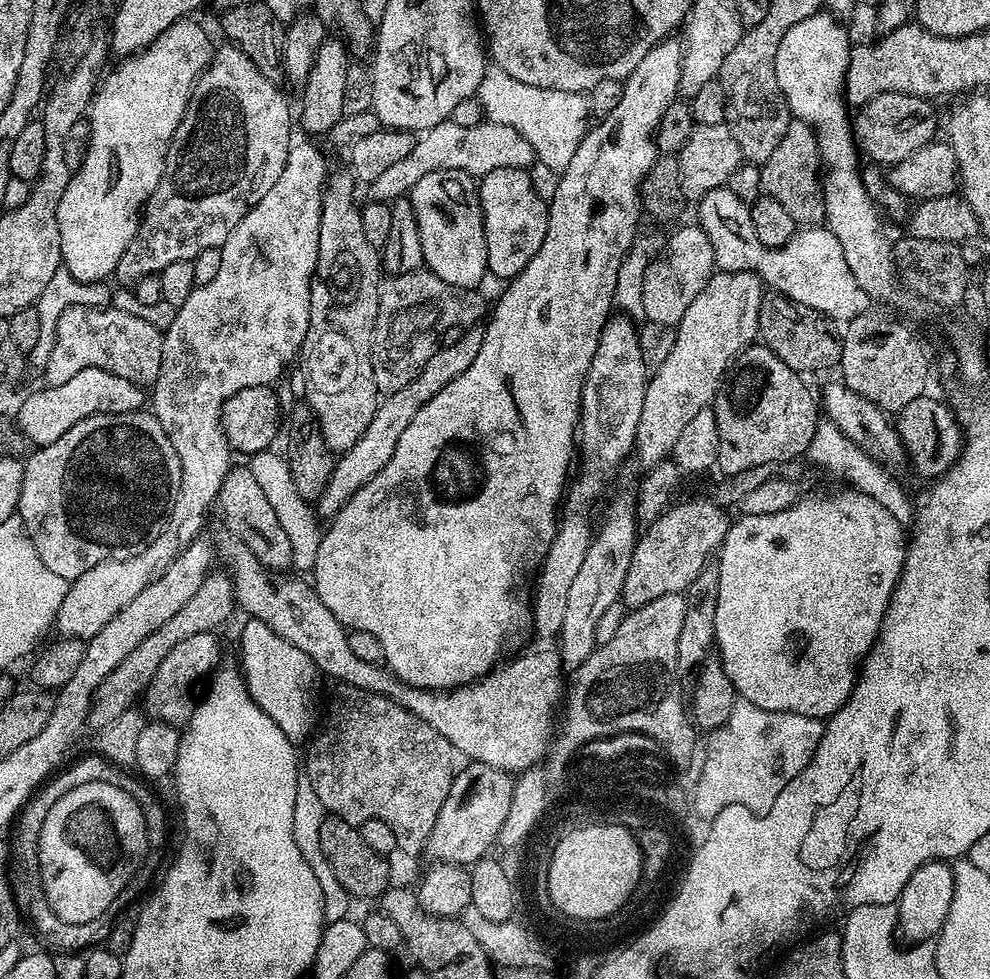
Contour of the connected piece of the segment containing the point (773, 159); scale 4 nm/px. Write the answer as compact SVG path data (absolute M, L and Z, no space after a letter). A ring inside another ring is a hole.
M793 119L777 149L761 165L763 193L786 209L798 226L816 226L824 218L824 185L816 132L806 122Z

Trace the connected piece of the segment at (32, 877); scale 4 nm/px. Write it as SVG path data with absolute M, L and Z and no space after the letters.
M99 754L84 756L81 760L76 760L72 765L70 764L61 767L51 779L41 784L36 793L20 809L20 815L14 824L16 833L13 834L12 840L10 839L10 863L8 865L8 880L12 883L14 902L21 917L27 923L28 920L32 923L32 928L40 935L42 943L49 944L49 946L44 946L49 949L60 948L56 950L64 954L76 954L81 950L103 945L111 932L114 920L111 915L105 914L94 918L90 922L82 922L81 924L62 922L62 918L58 918L58 914L54 914L54 910L46 902L44 887L40 882L38 842L42 834L42 822L46 822L46 814L50 810L50 806L54 806L54 802L58 802L58 798L70 794L70 790L74 790L74 786L86 786L86 782L110 782L110 786L118 786L122 790L126 790L126 794L130 794L130 798L134 798L134 802L138 802L138 806L144 811L148 844L156 844L156 848L166 848L169 843L168 816L164 813L164 808L160 805L159 798L147 788L149 785L143 779L137 778L131 771L111 764Z

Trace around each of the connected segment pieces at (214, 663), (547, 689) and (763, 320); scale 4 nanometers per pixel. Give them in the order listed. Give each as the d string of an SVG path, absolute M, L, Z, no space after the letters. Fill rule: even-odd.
M216 632L194 634L185 641L178 642L178 646L174 646L174 650L170 650L170 654L166 654L165 661L158 666L154 678L150 678L150 686L142 697L143 711L152 720L160 720L164 724L177 726L187 724L197 706L198 689L201 687L202 681L211 677L221 663L218 637ZM200 679L202 679L201 684ZM196 687L198 687L197 692Z
M231 534L225 537L218 544L218 556L224 559L223 567L232 577L239 611L248 612L244 614L253 620L266 622L274 634L298 646L298 650L311 658L325 677L333 676L341 680L341 685L370 690L398 702L398 706L410 710L410 714L439 730L459 755L461 752L468 756L464 758L477 764L521 773L535 769L539 765L536 763L547 754L552 715L564 688L564 680L560 677L562 665L555 651L528 652L518 657L509 668L497 667L477 683L440 690L434 695L433 689L403 684L387 667L362 662L362 658L357 658L350 650L344 625L326 610L326 602L318 598L315 587L304 581L307 579L296 574L273 575L239 537Z
M765 295L760 307L758 336L765 348L778 354L778 358L782 358L782 362L786 362L786 366L795 372L809 374L808 372L820 372L823 368L835 369L839 365L842 332L837 321L785 296Z

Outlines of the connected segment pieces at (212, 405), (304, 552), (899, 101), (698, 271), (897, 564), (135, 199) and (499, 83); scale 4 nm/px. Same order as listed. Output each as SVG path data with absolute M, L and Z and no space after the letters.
M293 143L286 158L286 166L274 186L230 230L226 242L218 249L220 265L218 274L205 284L197 284L196 288L182 302L174 314L174 322L163 331L162 366L158 370L158 378L150 388L150 411L162 422L162 430L166 430L166 438L170 438L170 446L174 446L174 454L178 454L180 463L180 489L178 498L174 498L174 506L169 512L166 523L160 533L151 540L138 554L125 560L107 560L82 574L68 585L66 598L62 598L62 606L56 615L55 631L69 640L91 640L118 610L130 606L150 582L162 578L166 574L166 566L186 550L193 540L201 535L200 527L204 524L204 515L213 511L217 503L219 488L226 479L229 469L234 464L234 453L228 447L226 434L220 425L222 406L226 398L238 394L238 390L246 390L250 386L275 385L275 380L288 368L288 363L299 357L304 346L306 330L310 322L310 290L312 275L316 273L318 262L318 230L322 222L322 198L324 185L330 175L328 160L312 144Z
M276 450L258 452L251 457L250 467L255 481L258 482L263 493L266 494L271 509L277 514L279 524L282 525L283 532L290 541L291 567L300 574L311 573L316 566L318 546L322 535L322 524L319 524L321 521L318 519L315 507L309 501L304 500L302 494L298 494L297 488L294 487L294 478L290 474L290 466L287 459L282 458L281 453L279 456Z
M887 92L870 98L870 102L859 105L854 112L854 135L859 151L868 156L876 164L891 166L902 162L902 158L910 158L914 150L922 150L922 146L933 143L936 136L936 112L932 109L933 101L923 96L911 96L905 92Z
M691 222L680 228L664 244L657 256L653 255L646 266L646 279L642 282L643 319L662 322L662 326L675 328L682 322L682 314L690 310L690 302L706 290L706 282L717 271L714 246L700 229L699 223Z
M836 486L840 488L828 488L825 492L812 492L809 496L801 495L786 510L778 510L778 514L758 514L757 516L741 515L740 520L733 519L728 526L728 533L723 544L720 545L718 553L718 610L714 618L714 626L716 627L715 651L718 653L720 665L726 670L726 674L730 678L730 682L734 686L737 697L741 700L748 700L754 706L762 706L762 710L774 710L775 712L789 712L790 714L806 714L806 718L818 718L827 721L828 717L833 716L850 698L850 694L856 685L858 675L858 665L868 655L869 650L874 646L877 634L880 633L880 627L884 621L884 615L888 612L888 603L894 594L896 584L900 581L900 574L904 569L904 554L906 551L906 528L905 525L898 522L898 518L894 518L894 514L890 514L890 510L886 510L886 506L874 502L874 498L870 498L870 494L862 494L857 488L847 486Z
M185 18L167 28L149 48L121 59L120 65L103 77L90 109L92 133L88 153L80 167L73 171L62 202L58 202L62 264L75 279L92 286L95 280L104 280L107 276L109 279L115 273L118 258L126 254L126 246L130 246L138 230L142 209L162 178L164 159L174 130L178 130L178 122L182 122L192 87L212 60L213 51L214 43L207 30L199 28L192 18Z
M485 67L484 77L475 95L482 102L484 115L491 123L510 126L518 130L534 150L537 161L545 164L553 174L559 174L570 166L574 150L582 142L590 127L588 98L583 92L570 90L546 90L542 86L526 86L518 78L510 78L501 68Z

